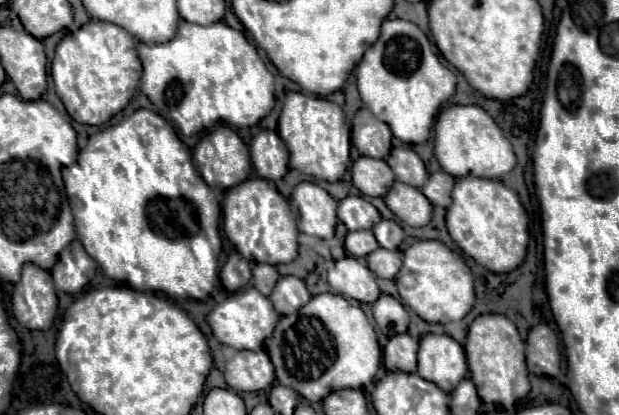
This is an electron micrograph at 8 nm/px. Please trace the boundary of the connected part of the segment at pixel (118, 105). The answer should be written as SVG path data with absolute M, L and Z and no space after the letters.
M89 21L75 33L65 35L51 63L55 91L67 113L87 125L103 125L123 111L139 85L141 71L137 41L123 27L105 21Z

